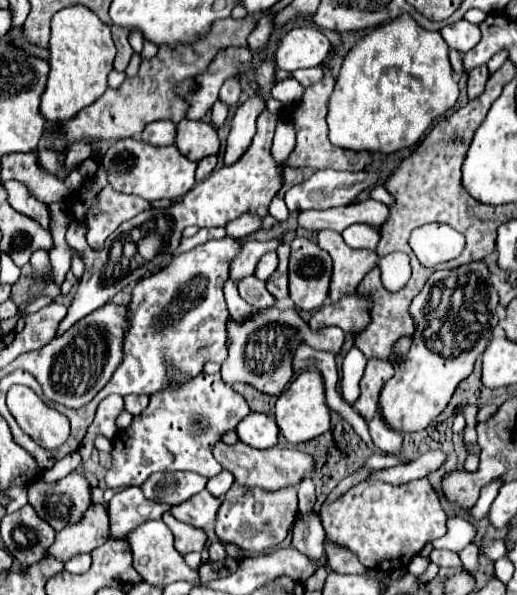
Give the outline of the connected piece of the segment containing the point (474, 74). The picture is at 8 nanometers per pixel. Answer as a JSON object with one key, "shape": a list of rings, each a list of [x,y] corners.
{"shape":[[[486,65],[476,67],[476,69],[472,69],[468,73],[468,97],[470,99],[474,99],[474,97],[478,97],[482,93],[488,77],[490,77],[490,73],[488,73],[488,67]]]}

